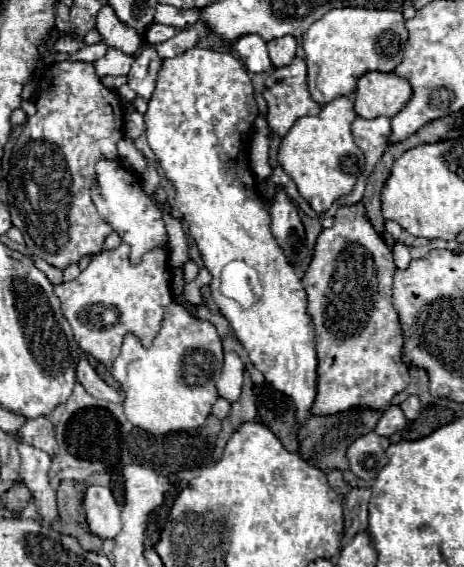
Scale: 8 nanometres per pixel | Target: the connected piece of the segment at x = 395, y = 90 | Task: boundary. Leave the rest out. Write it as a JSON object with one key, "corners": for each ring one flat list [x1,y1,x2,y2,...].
{"corners":[[370,71,364,73,362,77,358,77,358,85,356,85,356,99,354,99,354,111,364,117,364,119,374,119,374,117,394,117,410,99,412,95,412,87,406,79,394,75,394,73,378,73,378,71]]}

